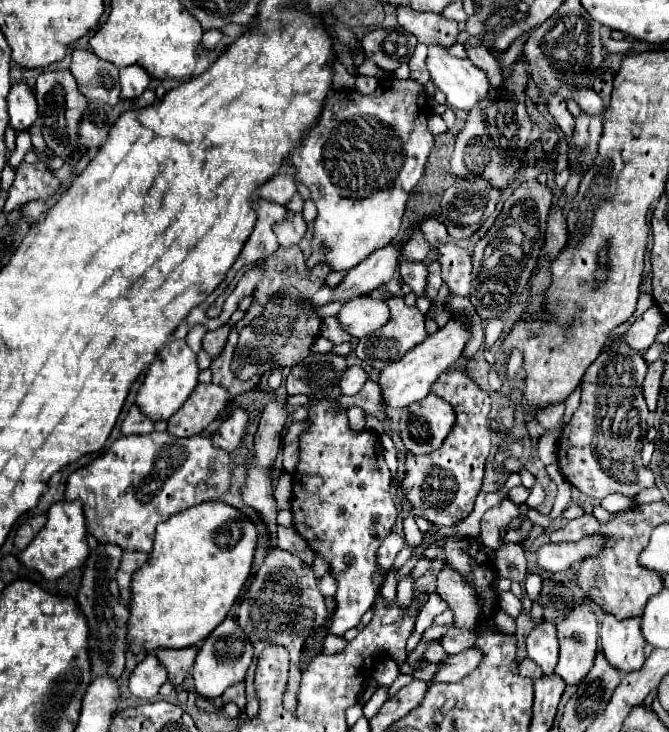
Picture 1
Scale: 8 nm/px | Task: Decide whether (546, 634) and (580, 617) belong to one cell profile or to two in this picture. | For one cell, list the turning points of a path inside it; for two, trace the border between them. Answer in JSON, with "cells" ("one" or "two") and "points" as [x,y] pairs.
{"cells":"two","points":[[554,673],[556,665],[558,664],[560,652],[557,638],[556,623]]}

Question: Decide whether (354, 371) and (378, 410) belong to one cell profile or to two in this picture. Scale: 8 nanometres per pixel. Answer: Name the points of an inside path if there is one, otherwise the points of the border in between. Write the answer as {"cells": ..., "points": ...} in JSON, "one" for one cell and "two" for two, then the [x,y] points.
{"cells":"two","points":[[340,395],[354,396],[355,394],[357,394],[357,392],[359,392],[359,390],[362,390],[362,387],[365,385],[365,382],[368,379]]}

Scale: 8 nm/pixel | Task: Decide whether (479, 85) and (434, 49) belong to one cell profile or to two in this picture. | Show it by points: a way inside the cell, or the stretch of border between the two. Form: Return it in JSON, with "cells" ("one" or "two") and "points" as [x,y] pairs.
{"cells":"one","points":[[477,84]]}

